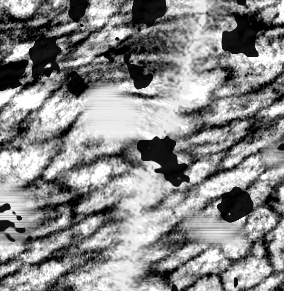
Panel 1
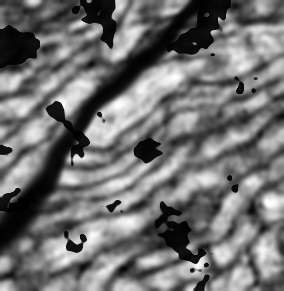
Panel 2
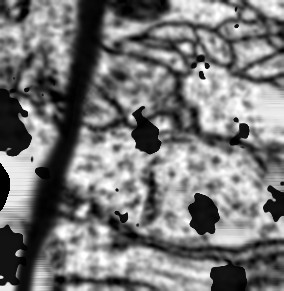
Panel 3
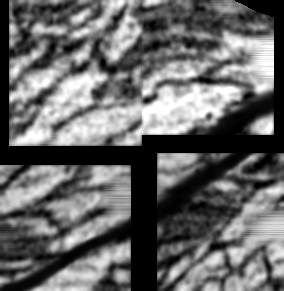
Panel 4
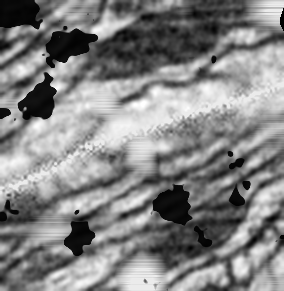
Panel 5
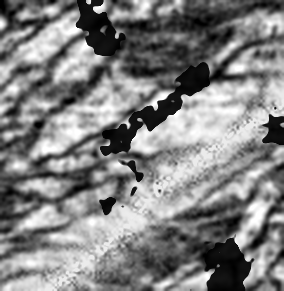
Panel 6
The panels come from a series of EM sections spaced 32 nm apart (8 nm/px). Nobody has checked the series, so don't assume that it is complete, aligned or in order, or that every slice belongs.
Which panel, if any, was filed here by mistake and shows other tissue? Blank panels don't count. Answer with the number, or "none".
3

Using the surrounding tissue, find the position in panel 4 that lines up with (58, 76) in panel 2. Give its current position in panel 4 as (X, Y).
(54, 70)

